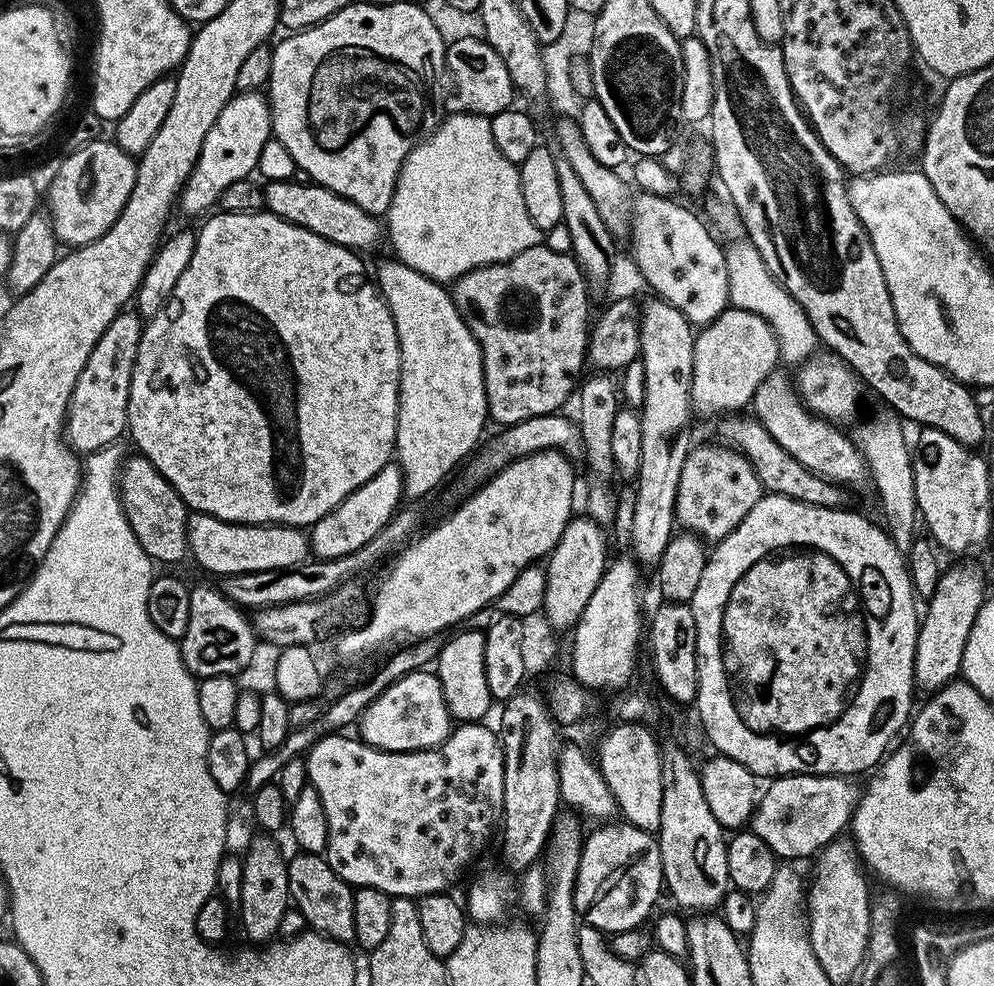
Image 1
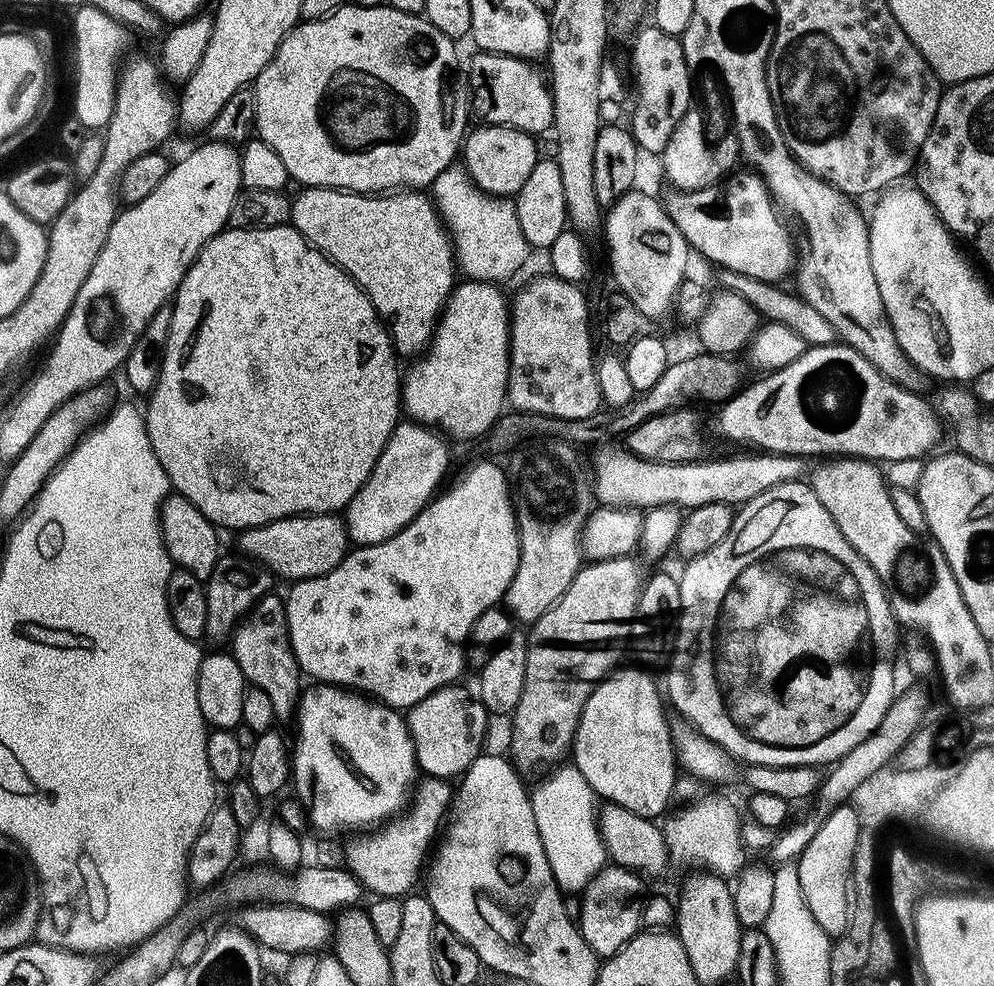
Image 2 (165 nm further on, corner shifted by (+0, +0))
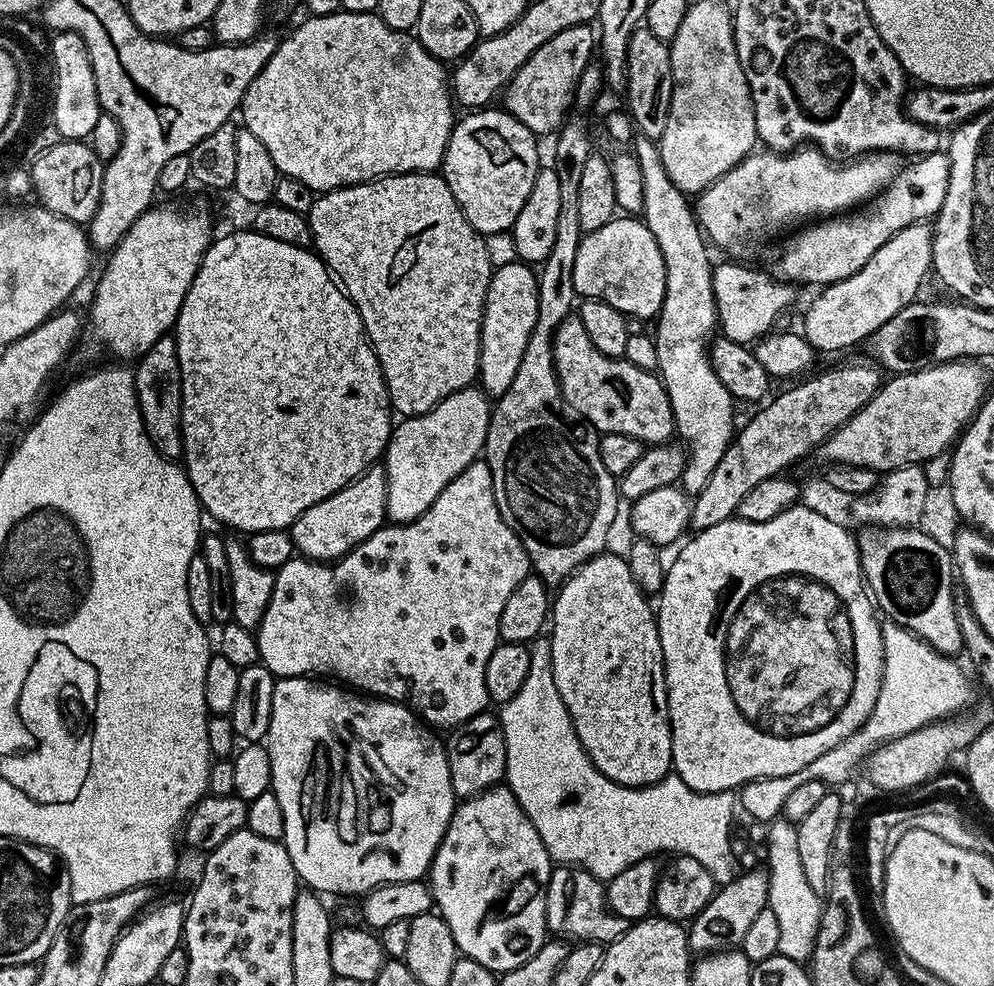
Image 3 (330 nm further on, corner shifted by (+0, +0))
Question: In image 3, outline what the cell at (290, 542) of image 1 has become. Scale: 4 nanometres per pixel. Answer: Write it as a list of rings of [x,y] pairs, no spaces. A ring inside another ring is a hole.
[[[373,466],[363,476],[352,480],[342,490],[330,498],[310,506],[292,523],[290,535],[295,548],[301,557],[317,562],[335,562],[347,552],[358,547],[363,540],[385,527],[386,494],[388,477],[383,467]]]

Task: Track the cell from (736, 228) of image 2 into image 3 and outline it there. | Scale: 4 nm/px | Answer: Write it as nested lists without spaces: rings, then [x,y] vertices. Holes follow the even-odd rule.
[[[937,150],[913,160],[916,161],[909,168],[901,167],[892,181],[863,210],[809,223],[804,226],[809,228],[790,237],[788,245],[780,252],[780,261],[776,264],[776,272],[774,271],[775,279],[793,286],[827,286],[845,280],[850,278],[850,274],[862,270],[862,266],[866,266],[866,262],[874,258],[878,246],[886,246],[886,242],[890,242],[894,234],[912,224],[922,224],[936,217],[946,198],[946,186],[950,186],[948,153]]]

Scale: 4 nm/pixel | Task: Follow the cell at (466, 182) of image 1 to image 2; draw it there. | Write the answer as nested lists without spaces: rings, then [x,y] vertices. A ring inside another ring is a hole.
[[[460,166],[447,168],[442,174],[438,174],[436,181],[430,185],[430,195],[452,237],[452,246],[456,249],[456,263],[465,277],[505,282],[504,280],[510,279],[527,262],[530,249],[526,242],[526,234],[522,234],[522,226],[518,226],[516,206],[511,199],[489,196],[473,184],[467,172]]]

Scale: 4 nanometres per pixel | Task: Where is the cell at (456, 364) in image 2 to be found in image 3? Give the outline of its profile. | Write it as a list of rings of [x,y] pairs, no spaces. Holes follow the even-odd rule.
[[[513,262],[496,268],[484,303],[484,317],[480,327],[480,369],[478,384],[489,397],[498,398],[514,382],[518,362],[526,354],[526,342],[538,318],[538,276],[527,263]]]

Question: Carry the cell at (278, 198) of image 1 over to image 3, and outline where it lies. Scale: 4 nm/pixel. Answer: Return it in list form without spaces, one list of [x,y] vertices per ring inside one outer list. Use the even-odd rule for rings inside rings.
[[[401,172],[395,176],[367,180],[364,184],[354,184],[350,188],[336,188],[333,192],[321,192],[313,199],[306,215],[312,231],[311,247],[324,261],[328,271],[336,277],[340,287],[352,299],[362,318],[368,340],[376,351],[376,357],[388,387],[388,399],[393,413],[404,418],[421,416],[434,406],[438,406],[438,402],[442,402],[459,388],[469,387],[477,379],[480,369],[480,327],[494,265],[488,253],[487,239],[476,232],[474,226],[470,226],[470,222],[466,222],[454,194],[450,194],[450,186],[445,182],[443,175],[430,172]]]

